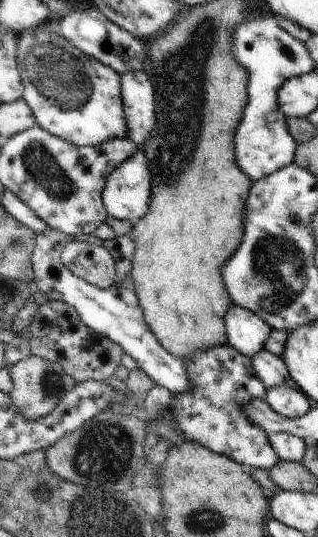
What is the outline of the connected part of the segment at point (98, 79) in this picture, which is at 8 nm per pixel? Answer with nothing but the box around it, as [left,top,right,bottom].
[16,25,126,146]

